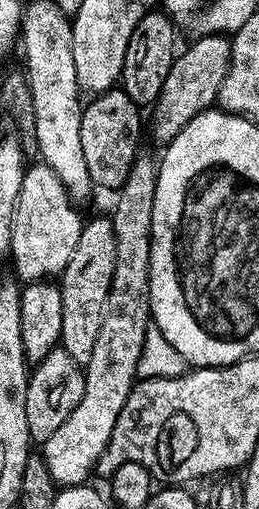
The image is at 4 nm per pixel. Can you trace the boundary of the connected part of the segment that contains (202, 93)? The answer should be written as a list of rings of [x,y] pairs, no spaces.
[[[221,33],[201,35],[186,50],[175,56],[172,67],[168,71],[168,79],[164,79],[164,87],[158,100],[152,106],[154,114],[148,117],[148,133],[159,141],[162,147],[170,144],[197,113],[202,113],[217,102],[220,83],[224,83],[224,75],[228,75],[232,47],[231,38]]]

